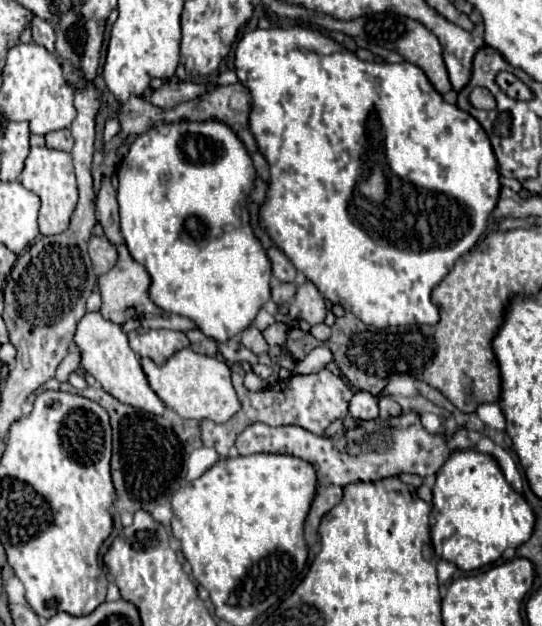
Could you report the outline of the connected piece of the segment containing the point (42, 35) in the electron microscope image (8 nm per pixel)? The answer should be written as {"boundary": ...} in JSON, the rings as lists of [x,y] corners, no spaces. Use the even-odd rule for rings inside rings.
{"boundary":[[[33,18],[31,22],[31,32],[33,32],[33,42],[47,48],[49,52],[55,52],[55,32],[47,20]]]}

